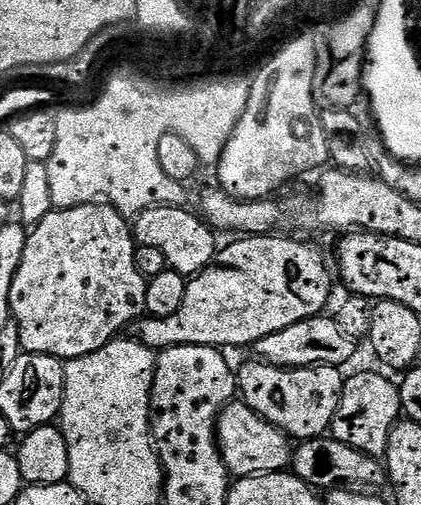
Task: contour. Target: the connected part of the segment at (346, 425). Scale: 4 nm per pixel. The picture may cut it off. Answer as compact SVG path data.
M364 370L361 374L349 373L344 379L344 391L340 397L338 412L334 412L330 427L331 437L342 440L342 444L350 444L350 448L358 448L358 452L366 452L370 457L378 459L387 455L392 429L402 418L400 387L387 378L387 373L384 374L375 374L372 370Z

